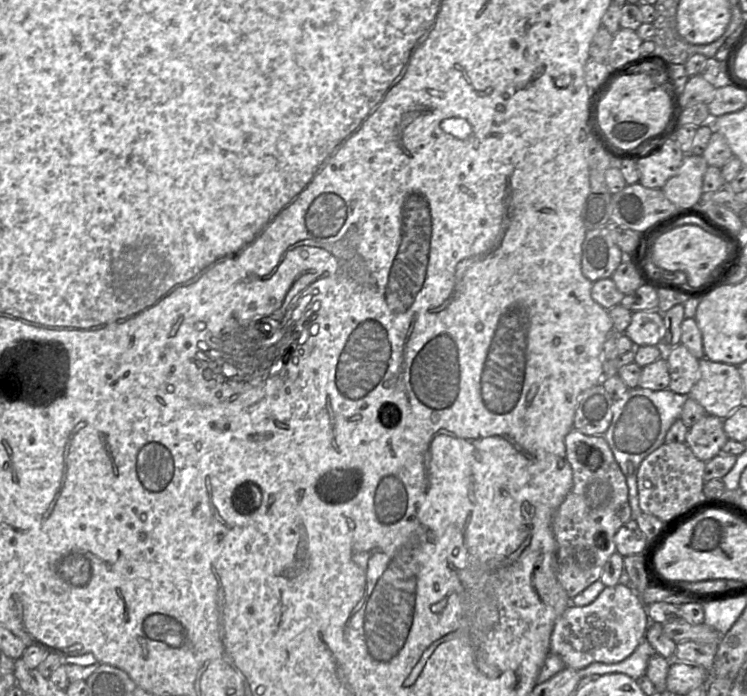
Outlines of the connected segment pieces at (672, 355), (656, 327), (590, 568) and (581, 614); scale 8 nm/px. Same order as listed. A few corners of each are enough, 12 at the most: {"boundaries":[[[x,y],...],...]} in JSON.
{"boundaries":[[[679,344],[667,351],[668,389],[688,395],[700,359]],[[659,310],[633,312],[624,334],[637,346],[664,337]],[[573,428],[573,486],[554,514],[557,579],[572,600],[600,579],[632,519],[604,436]],[[605,587],[558,618],[550,653],[575,670],[622,662],[645,640],[646,606]]]}

